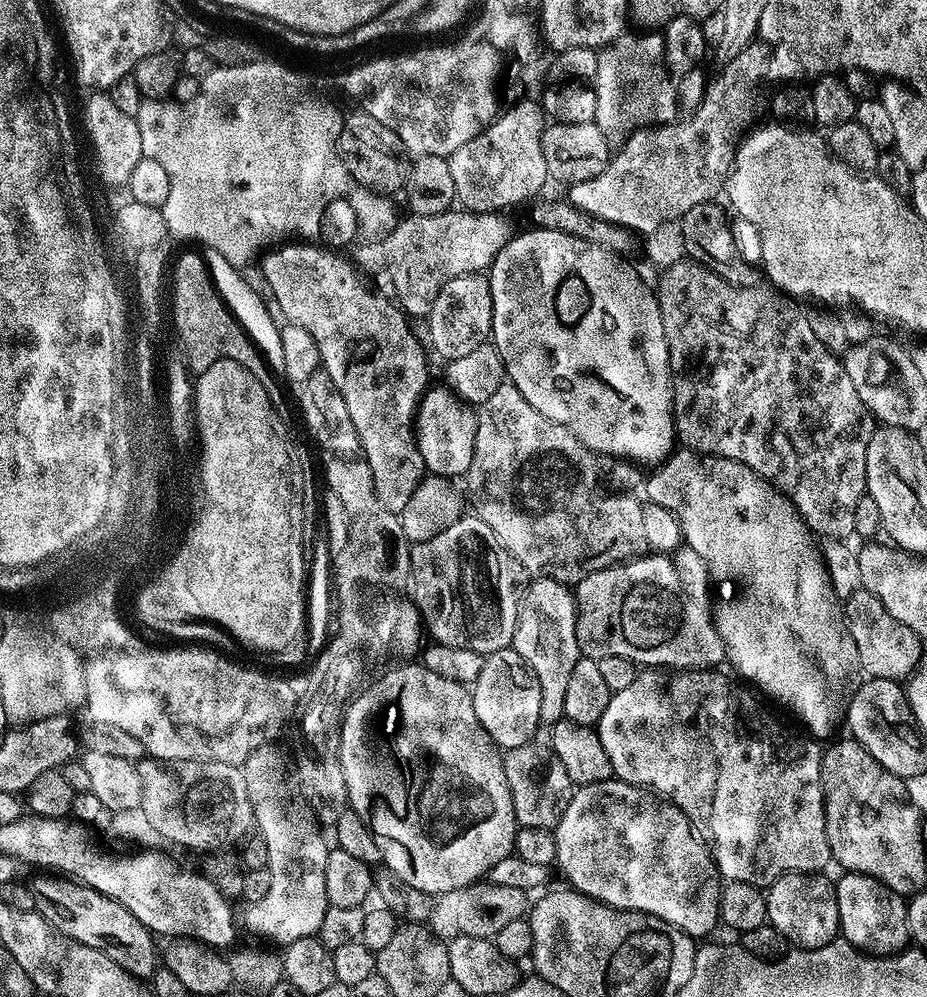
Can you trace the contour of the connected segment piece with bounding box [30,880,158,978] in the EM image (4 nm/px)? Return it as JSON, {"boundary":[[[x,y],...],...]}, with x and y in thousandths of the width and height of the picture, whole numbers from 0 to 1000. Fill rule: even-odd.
{"boundary":[[[39,883],[32,887],[32,892],[39,906],[38,914],[43,916],[58,933],[73,939],[80,945],[88,945],[88,949],[97,949],[101,953],[110,953],[110,957],[118,959],[132,969],[140,978],[148,981],[163,980],[170,970],[169,944],[165,936],[160,934],[136,909],[114,901],[99,891],[83,889],[78,885],[59,887],[56,883]]]}

